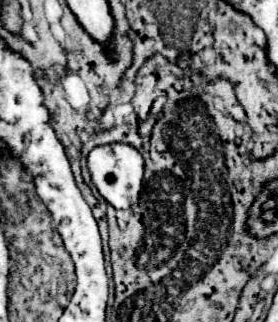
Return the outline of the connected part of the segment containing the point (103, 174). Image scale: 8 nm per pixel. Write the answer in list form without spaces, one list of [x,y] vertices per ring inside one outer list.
[[[127,143],[97,145],[87,155],[87,169],[91,175],[91,183],[109,205],[113,205],[115,209],[129,209],[133,203],[137,203],[143,185],[143,157],[137,149]]]

